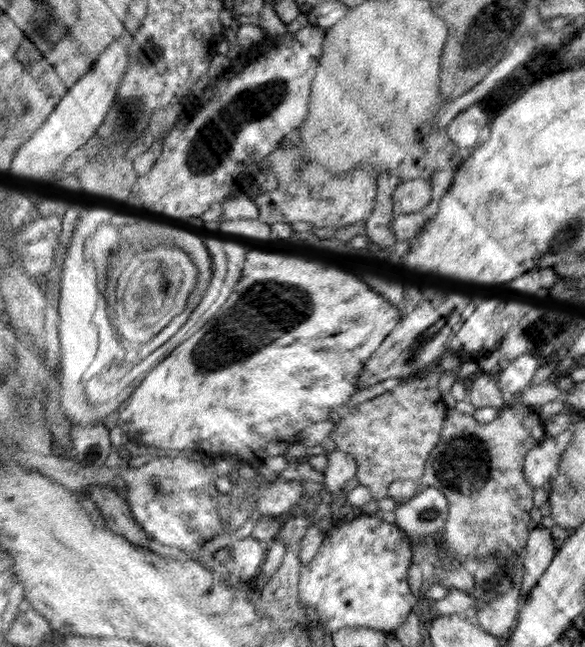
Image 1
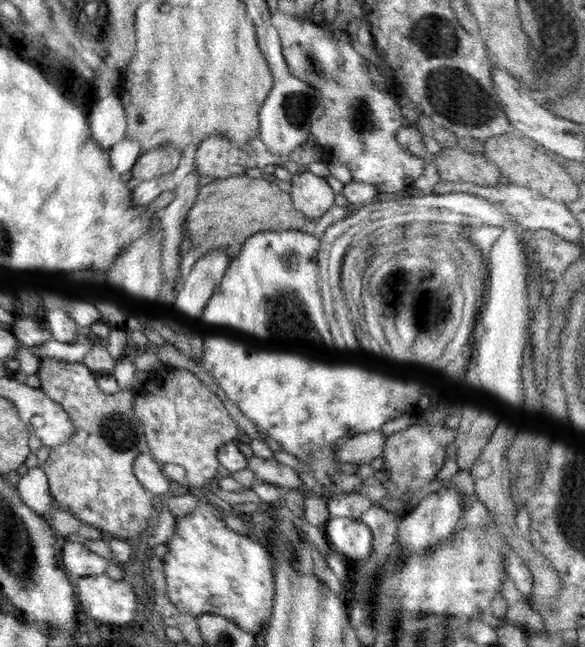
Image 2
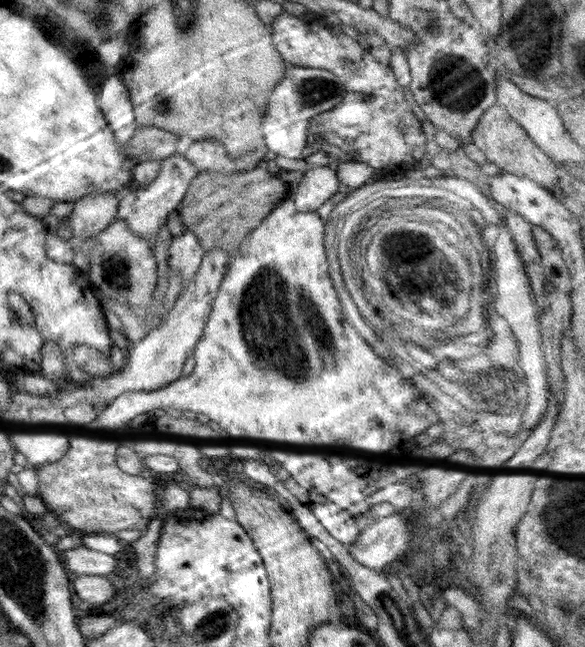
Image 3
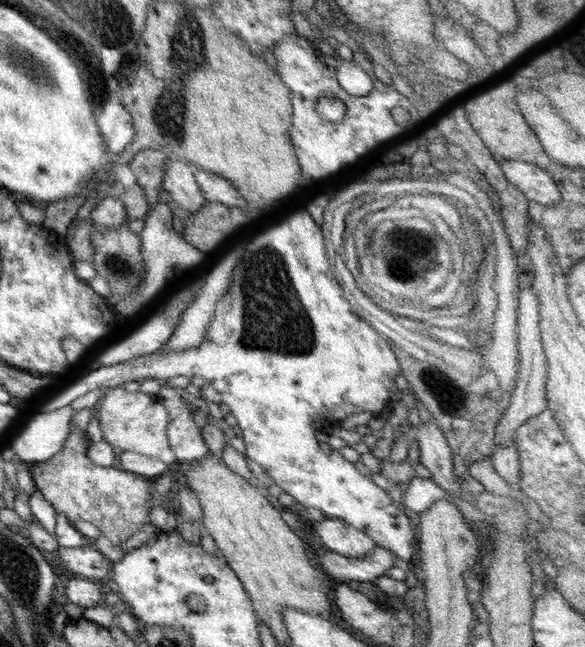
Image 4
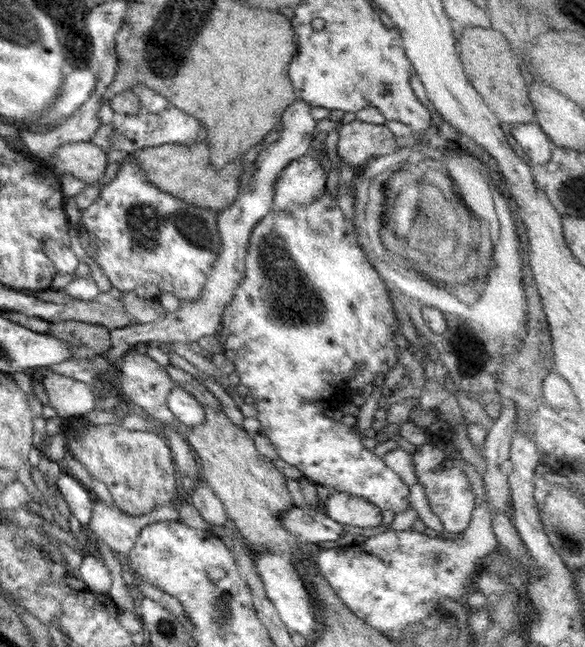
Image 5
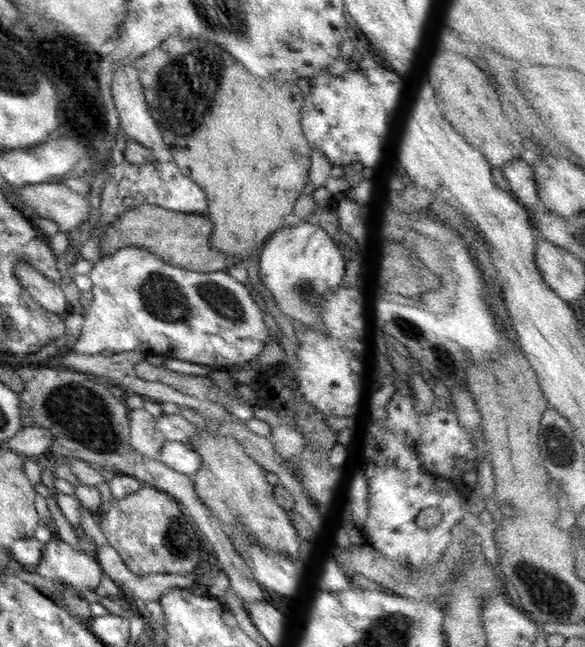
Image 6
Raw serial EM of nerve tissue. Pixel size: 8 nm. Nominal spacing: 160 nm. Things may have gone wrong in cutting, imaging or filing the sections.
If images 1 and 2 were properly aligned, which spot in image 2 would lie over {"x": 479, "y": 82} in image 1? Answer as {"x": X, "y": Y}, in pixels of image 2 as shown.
{"x": 107, "y": 73}

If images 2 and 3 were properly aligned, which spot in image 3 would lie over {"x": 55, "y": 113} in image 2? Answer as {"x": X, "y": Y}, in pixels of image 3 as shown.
{"x": 73, "y": 80}

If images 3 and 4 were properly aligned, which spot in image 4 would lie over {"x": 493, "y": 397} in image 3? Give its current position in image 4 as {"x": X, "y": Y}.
{"x": 472, "y": 366}

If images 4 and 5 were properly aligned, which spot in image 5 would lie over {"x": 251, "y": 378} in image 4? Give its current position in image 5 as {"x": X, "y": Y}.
{"x": 265, "y": 359}

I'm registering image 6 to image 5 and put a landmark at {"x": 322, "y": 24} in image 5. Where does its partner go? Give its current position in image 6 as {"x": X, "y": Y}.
{"x": 337, "y": 79}

